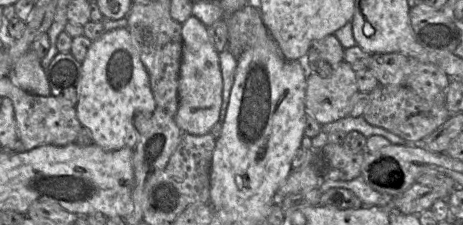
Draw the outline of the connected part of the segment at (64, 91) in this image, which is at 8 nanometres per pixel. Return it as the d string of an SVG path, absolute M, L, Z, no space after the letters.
M70 52L57 53L46 69L50 95L66 99L76 106L81 63Z

